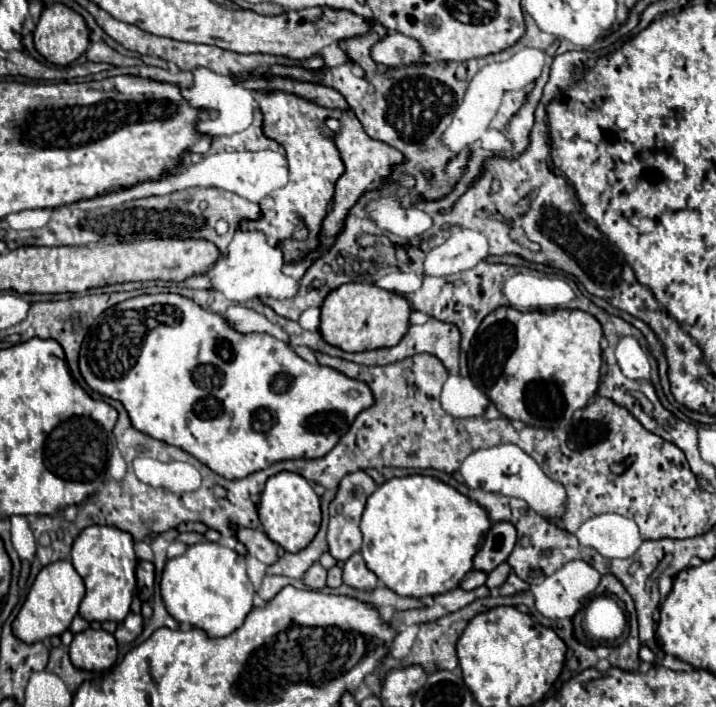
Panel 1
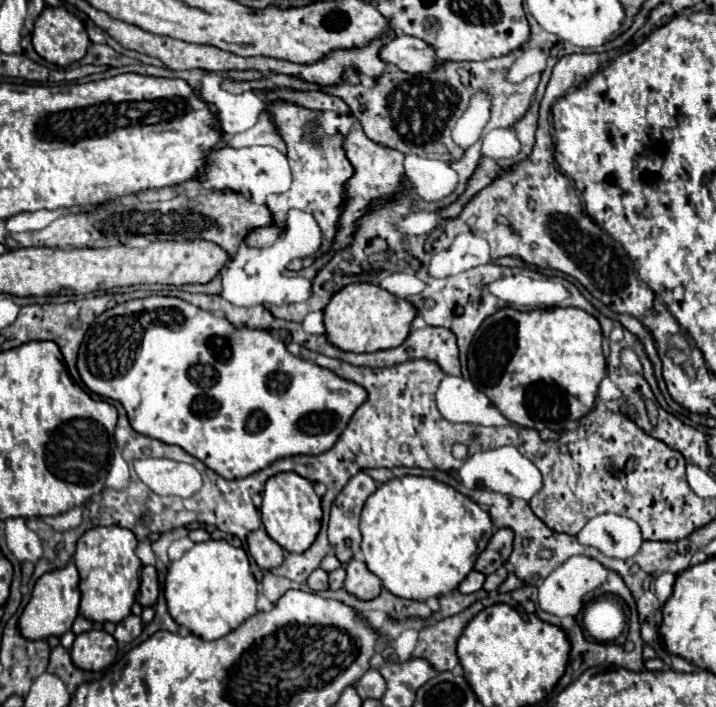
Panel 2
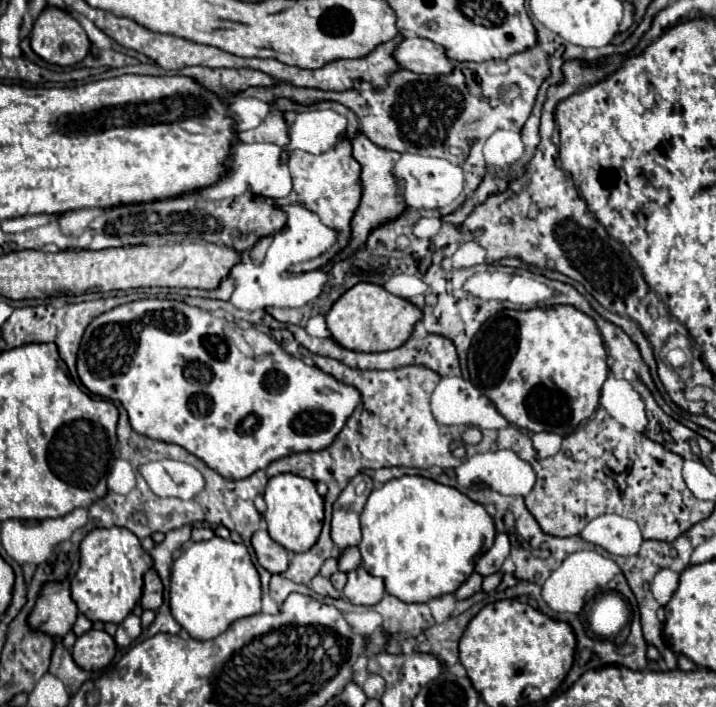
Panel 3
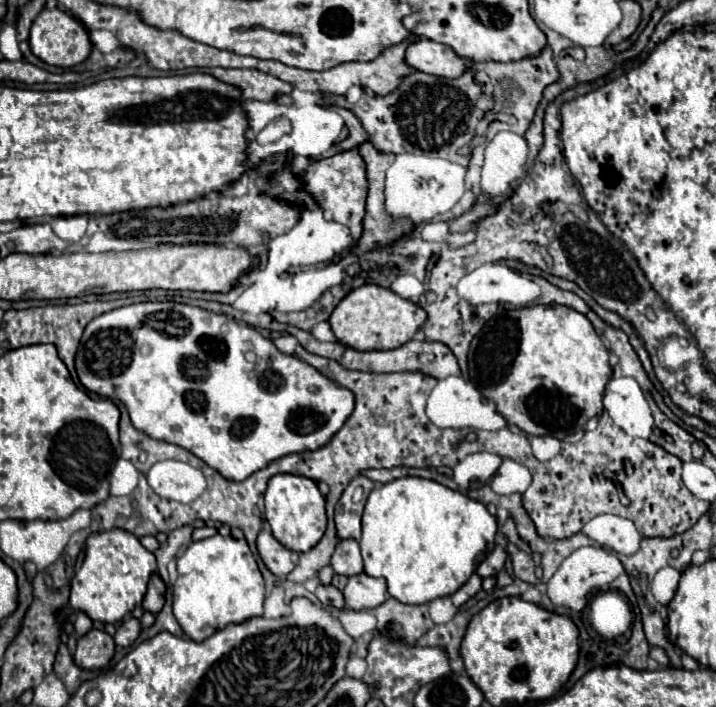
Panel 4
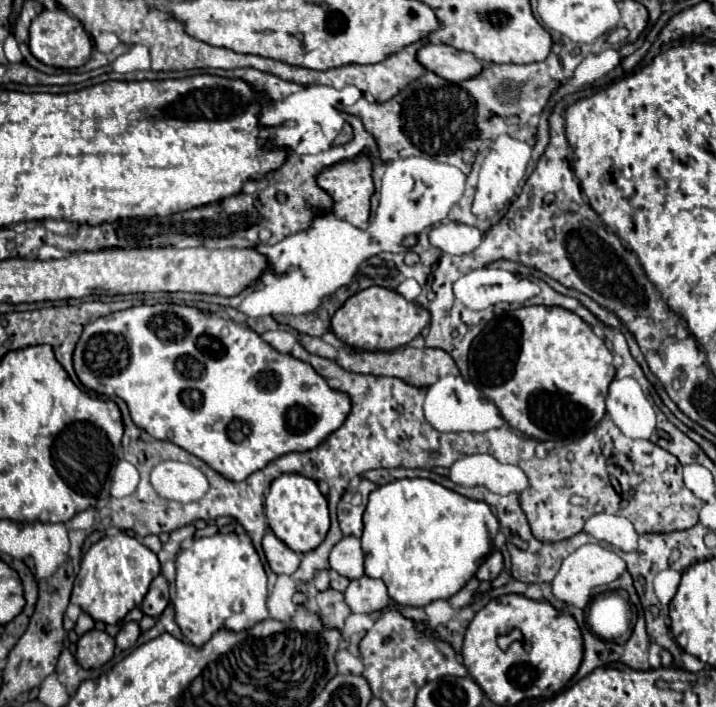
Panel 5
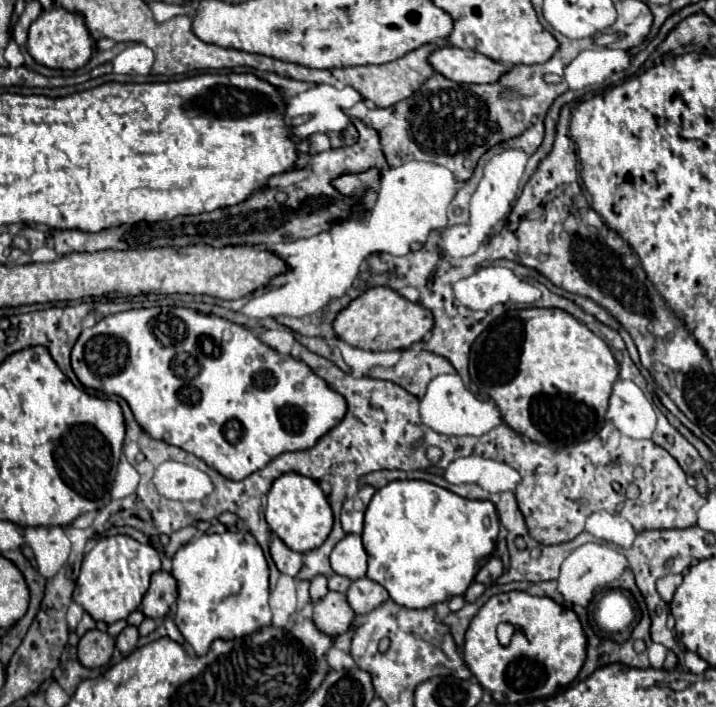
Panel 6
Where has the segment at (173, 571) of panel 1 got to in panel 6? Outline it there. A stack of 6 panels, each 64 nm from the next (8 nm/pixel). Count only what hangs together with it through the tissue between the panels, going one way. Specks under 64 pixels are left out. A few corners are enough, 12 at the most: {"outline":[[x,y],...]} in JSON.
{"outline":[[250,532],[172,556],[174,624],[196,656],[272,624]]}

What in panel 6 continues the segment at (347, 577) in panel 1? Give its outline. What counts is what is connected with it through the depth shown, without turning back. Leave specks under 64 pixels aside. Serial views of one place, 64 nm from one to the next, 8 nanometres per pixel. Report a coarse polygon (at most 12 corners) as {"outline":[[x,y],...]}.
{"outline":[[354,580],[346,596],[356,614],[366,614],[390,598],[380,584]]}

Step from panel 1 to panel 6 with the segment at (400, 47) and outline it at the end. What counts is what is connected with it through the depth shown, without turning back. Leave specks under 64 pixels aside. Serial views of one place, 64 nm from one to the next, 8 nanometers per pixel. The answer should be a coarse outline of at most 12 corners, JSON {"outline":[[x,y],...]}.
{"outline":[[452,46],[428,60],[464,84],[494,84],[510,64]]}

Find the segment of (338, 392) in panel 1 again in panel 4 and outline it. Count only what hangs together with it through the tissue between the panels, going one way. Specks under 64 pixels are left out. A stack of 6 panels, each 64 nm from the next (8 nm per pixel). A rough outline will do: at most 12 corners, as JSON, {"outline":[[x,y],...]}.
{"outline":[[178,302],[86,326],[76,372],[134,428],[246,480],[354,394]]}

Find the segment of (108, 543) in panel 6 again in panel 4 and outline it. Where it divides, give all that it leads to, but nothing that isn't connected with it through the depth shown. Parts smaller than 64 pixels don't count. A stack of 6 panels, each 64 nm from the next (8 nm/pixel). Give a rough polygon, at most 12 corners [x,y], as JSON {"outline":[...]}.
{"outline":[[126,530],[92,534],[70,606],[120,622],[156,556]]}

